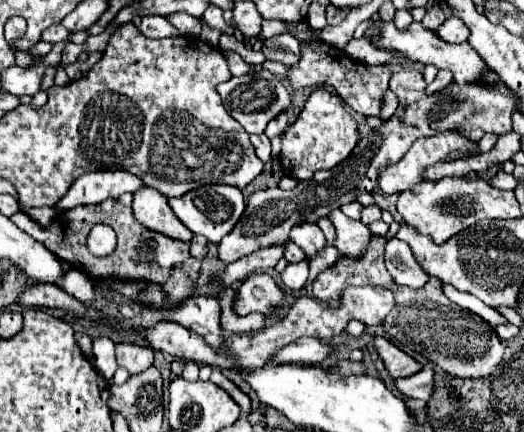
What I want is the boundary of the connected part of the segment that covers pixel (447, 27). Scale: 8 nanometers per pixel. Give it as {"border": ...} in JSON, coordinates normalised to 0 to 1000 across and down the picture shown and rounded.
{"border":[[[863,37],[863,42],[855,42],[855,46],[836,65],[836,83],[840,83],[844,93],[851,93],[851,97],[874,102],[874,97],[885,97],[885,93],[897,83],[897,74],[889,69],[882,42]]]}

